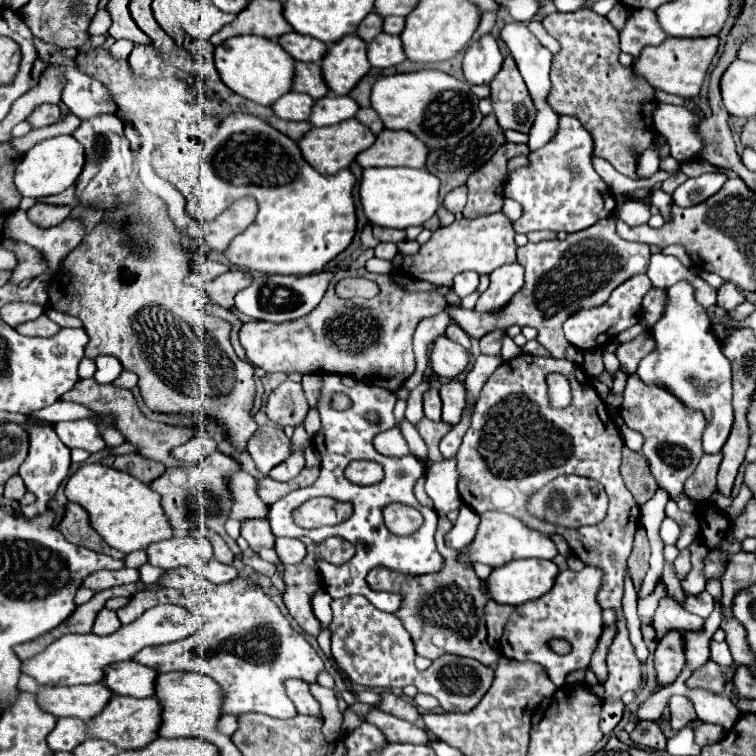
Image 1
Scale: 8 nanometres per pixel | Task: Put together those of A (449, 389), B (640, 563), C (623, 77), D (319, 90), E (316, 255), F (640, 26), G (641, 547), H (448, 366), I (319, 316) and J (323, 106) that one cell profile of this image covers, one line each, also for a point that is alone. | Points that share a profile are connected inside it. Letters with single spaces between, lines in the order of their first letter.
A
B G
C
D
E
F
H
I
J

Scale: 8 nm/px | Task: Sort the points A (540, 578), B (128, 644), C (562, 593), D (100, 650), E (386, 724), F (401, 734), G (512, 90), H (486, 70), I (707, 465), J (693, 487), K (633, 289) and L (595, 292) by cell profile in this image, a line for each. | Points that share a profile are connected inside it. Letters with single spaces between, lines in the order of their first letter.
A
B D
C
E F
G
H
I J
K
L

